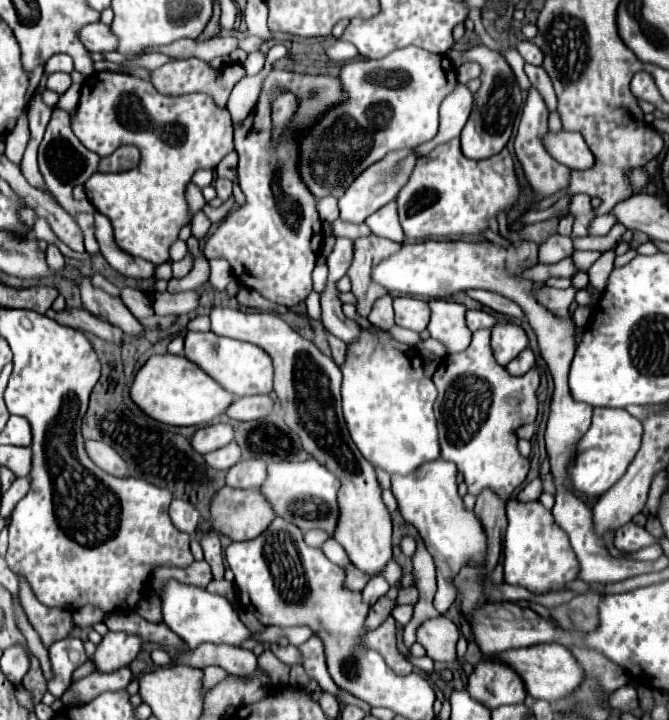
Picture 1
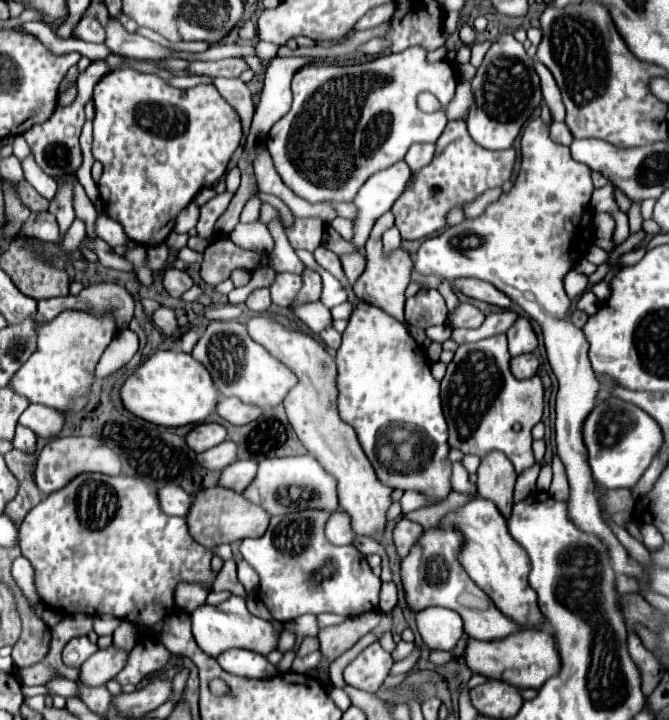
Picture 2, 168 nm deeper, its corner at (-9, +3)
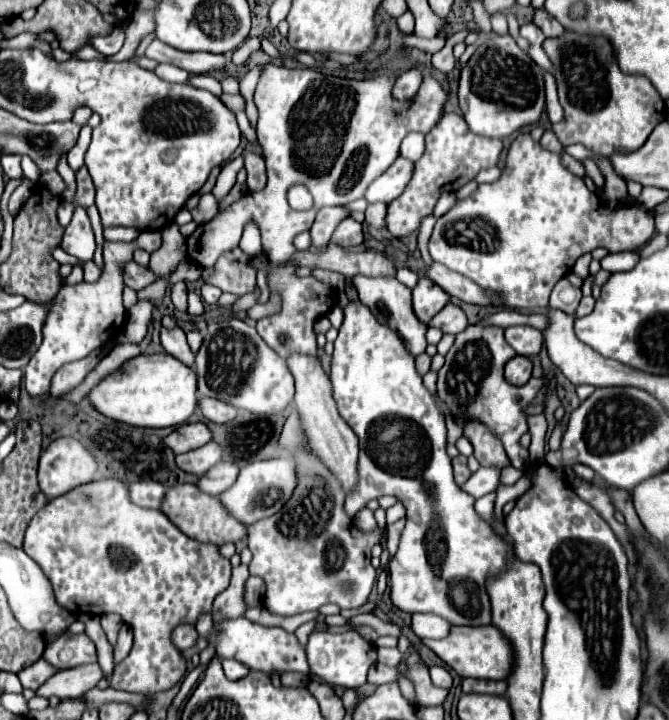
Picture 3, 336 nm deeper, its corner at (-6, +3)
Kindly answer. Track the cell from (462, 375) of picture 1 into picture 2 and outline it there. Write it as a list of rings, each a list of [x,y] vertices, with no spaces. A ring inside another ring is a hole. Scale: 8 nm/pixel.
[[[497,334],[473,344],[463,344],[455,350],[453,360],[447,366],[447,374],[441,380],[441,404],[443,414],[449,426],[449,446],[461,450],[463,454],[475,454],[485,458],[489,452],[503,452],[515,466],[515,472],[521,474],[535,464],[531,452],[531,428],[543,416],[543,382],[535,374],[529,380],[519,380],[509,370],[509,352],[505,334]]]

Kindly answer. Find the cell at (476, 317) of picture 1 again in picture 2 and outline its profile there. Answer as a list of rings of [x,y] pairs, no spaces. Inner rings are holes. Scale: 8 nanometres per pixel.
[[[459,304],[455,314],[451,316],[453,328],[479,328],[485,320],[485,314],[473,304]]]

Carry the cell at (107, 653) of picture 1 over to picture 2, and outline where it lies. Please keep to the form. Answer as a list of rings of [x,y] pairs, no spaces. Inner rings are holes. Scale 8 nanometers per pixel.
[[[107,646],[99,648],[83,666],[81,666],[81,676],[79,680],[87,686],[103,686],[107,684],[119,670],[123,670],[123,664],[129,660],[129,650],[117,648],[117,646]]]

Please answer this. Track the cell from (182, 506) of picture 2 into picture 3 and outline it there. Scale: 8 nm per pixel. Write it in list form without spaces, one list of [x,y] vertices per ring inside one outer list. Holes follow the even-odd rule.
[[[154,480],[132,482],[128,484],[128,490],[130,490],[132,502],[136,502],[136,506],[142,506],[142,508],[160,508],[160,502],[166,492],[166,488]]]

